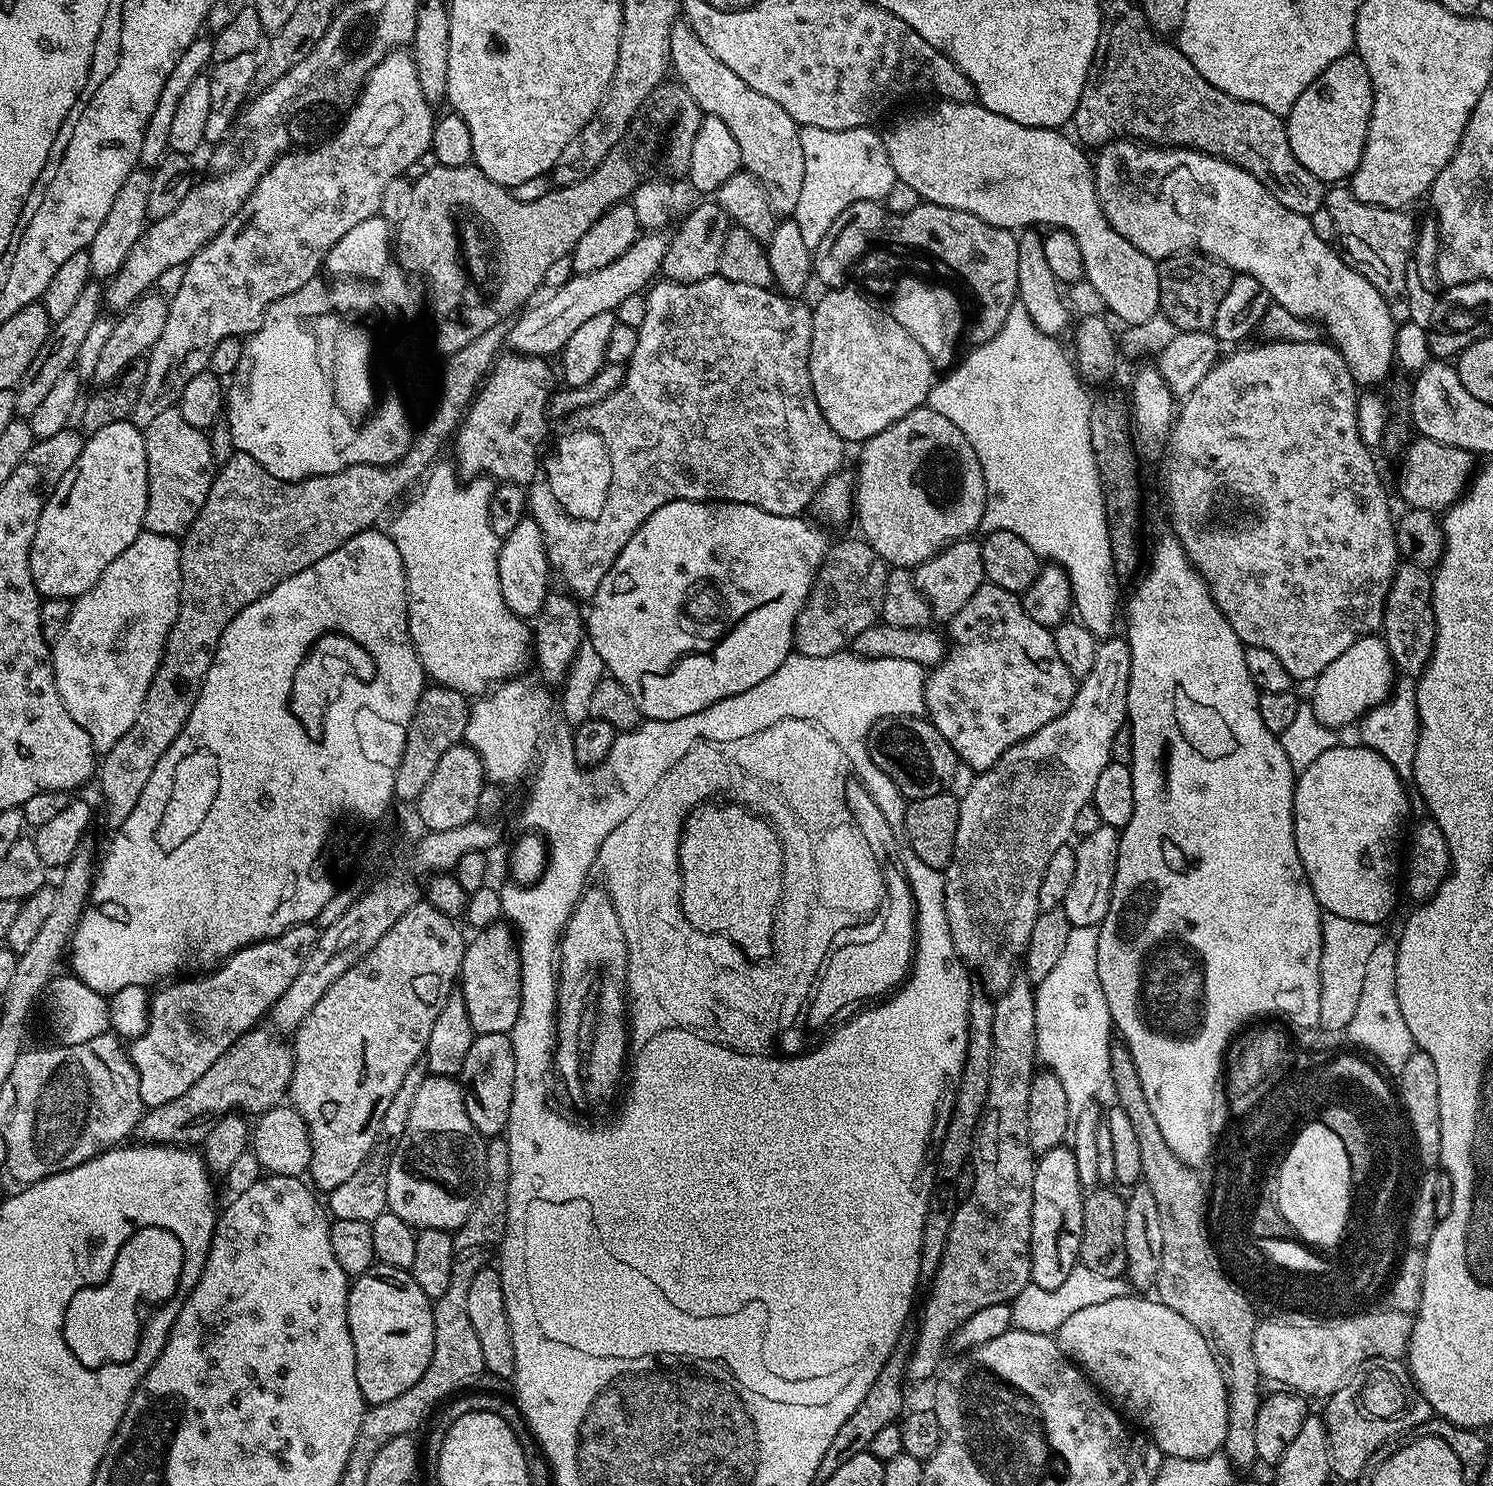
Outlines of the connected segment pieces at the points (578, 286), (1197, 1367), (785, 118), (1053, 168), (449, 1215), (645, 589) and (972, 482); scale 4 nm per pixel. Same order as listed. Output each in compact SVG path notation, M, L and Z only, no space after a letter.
M660 232L641 234L630 246L630 250L626 250L622 258L614 258L610 266L602 266L602 270L593 272L573 274L566 286L551 289L541 304L533 303L525 307L511 321L507 347L521 356L541 358L552 358L563 352L566 342L570 342L578 326L583 326L589 318L594 318L597 314L615 313L617 306L625 298L630 298L630 294L643 293L657 279L662 258L668 249L668 241L669 237Z
M1143 1295L1119 1296L1110 1302L1098 1302L1098 1306L1086 1306L1086 1310L1077 1310L1076 1313L1070 1314L1070 1318L1066 1318L1066 1322L1062 1322L1062 1326L1054 1333L1056 1344L1064 1351L1064 1355L1100 1389L1101 1393L1137 1429L1143 1430L1148 1439L1158 1445L1165 1457L1201 1459L1203 1456L1219 1453L1223 1449L1226 1438L1228 1395L1226 1394L1226 1386L1222 1382L1222 1374L1218 1370L1218 1362L1214 1362L1214 1354L1210 1354L1210 1346L1206 1346L1206 1338L1202 1338L1202 1334L1198 1334L1198 1330L1194 1330L1194 1326L1190 1326L1190 1322L1186 1322L1186 1318L1182 1314L1174 1314L1174 1310L1170 1310L1170 1306L1160 1303L1159 1299L1143 1300L1140 1296Z
M677 19L670 30L670 68L675 79L694 98L701 113L722 118L730 134L734 134L734 142L738 142L740 163L743 171L750 173L764 191L766 202L770 202L770 210L777 218L788 218L798 206L798 198L802 195L802 178L806 178L806 158L802 158L802 142L800 141L801 125L796 123L778 102L766 98L766 94L758 94L730 66L718 62L706 46L702 46L702 38L694 34L687 20Z
M946 100L933 104L936 105L929 112L920 112L917 116L908 116L905 120L898 121L884 136L886 154L890 158L890 166L894 166L894 174L897 180L901 180L909 185L911 189L916 190L918 195L920 195L921 201L929 204L937 204L938 206L946 206L954 210L962 210L966 214L974 214L974 218L982 218L982 222L986 222L990 226L998 226L999 228L1009 230L1028 230L1033 226L1040 226L1036 224L1048 224L1047 226L1051 226L1052 228L1065 228L1067 232L1074 234L1074 242L1078 242L1078 251L1082 254L1084 279L1090 282L1090 286L1094 286L1094 290L1098 290L1098 294L1102 296L1105 309L1109 313L1112 311L1118 319L1125 320L1125 325L1131 326L1146 322L1158 312L1160 307L1160 291L1158 290L1157 261L1151 260L1146 254L1142 254L1142 250L1130 246L1130 242L1126 242L1126 238L1122 238L1122 234L1118 234L1118 230L1114 230L1108 224L1106 214L1096 197L1096 178L1093 165L1090 163L1090 160L1084 157L1085 149L1075 139L1069 138L1067 140L1063 136L1065 134L1063 131L1054 128L1022 126L1002 114L994 114L990 110L986 110L979 102L959 104L953 100Z
M429 1074L418 1086L418 1094L414 1094L414 1102L410 1106L408 1121L404 1133L392 1151L386 1174L387 1211L398 1214L402 1222L411 1228L433 1228L443 1232L452 1232L460 1228L462 1222L474 1210L476 1199L484 1188L486 1178L486 1140L470 1122L470 1114L466 1114L464 1089L453 1077L434 1076Z
M675 500L654 510L654 514L642 522L630 542L622 546L622 554L618 554L606 578L602 578L598 590L590 598L592 609L586 612L586 636L594 644L594 649L598 650L607 675L622 682L630 698L638 702L638 710L644 720L673 720L686 718L686 714L698 714L698 710L706 710L706 706L714 706L714 702L722 698L730 698L734 694L742 694L742 690L750 690L750 686L758 686L762 678L770 678L770 674L774 674L774 670L778 670L778 666L782 666L782 662L793 655L792 632L796 628L796 619L804 608L812 583L816 581L816 571L820 569L820 563L830 547L830 540L824 537L825 529L811 519L804 519L803 515L770 514L749 504Z
M927 406L916 408L906 418L898 418L894 426L886 426L882 434L863 441L861 448L860 465L854 475L854 516L860 519L859 535L885 564L914 570L955 540L971 537L972 531L980 528L986 510L986 478L974 446L966 442L966 434L950 418Z

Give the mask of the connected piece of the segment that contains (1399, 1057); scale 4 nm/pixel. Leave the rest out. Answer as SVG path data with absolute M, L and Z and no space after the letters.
M1388 938L1380 939L1378 946L1374 946L1374 954L1370 954L1370 959L1366 961L1362 995L1358 998L1358 1007L1354 1009L1354 1018L1350 1018L1348 1023L1346 1036L1358 1047L1365 1048L1369 1052L1367 1055L1385 1073L1400 1073L1402 1066L1406 1066L1410 1054L1414 1051L1410 1026L1406 1026L1406 1018L1402 1018L1402 1006L1398 1006L1396 944L1388 941Z

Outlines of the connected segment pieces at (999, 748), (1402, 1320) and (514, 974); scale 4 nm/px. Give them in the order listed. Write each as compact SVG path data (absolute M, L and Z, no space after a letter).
M985 582L976 591L974 598L970 598L970 602L966 602L966 606L962 606L962 610L958 610L958 614L954 614L954 618L947 625L947 628L946 640L948 645L944 659L924 677L924 711L927 719L940 731L942 738L946 738L946 742L950 742L950 746L956 752L957 761L979 774L990 766L994 766L994 762L998 762L998 758L1002 758L1002 754L1006 754L1006 750L1010 750L1010 746L1030 738L1035 732L1042 730L1042 726L1054 722L1054 718L1062 715L1070 706L1072 699L1076 697L1078 682L1072 677L1070 670L1066 670L1066 662L1062 662L1062 658L1058 658L1058 649L1054 647L1051 631L1043 628L1038 622L1034 622L1030 618L1030 614L1026 614L1021 597L1017 593L1007 592L998 586Z
M1362 1312L1344 1317L1336 1317L1332 1321L1317 1323L1316 1320L1301 1319L1300 1316L1265 1315L1257 1323L1252 1338L1254 1362L1258 1362L1258 1370L1265 1381L1277 1380L1277 1385L1291 1390L1305 1398L1321 1396L1327 1398L1347 1384L1350 1377L1361 1364L1370 1360L1400 1360L1407 1353L1413 1317L1407 1312Z
M497 922L475 935L467 941L458 977L458 991L464 995L470 1026L476 1034L511 1033L514 1022L518 1022L522 990L520 946L515 931L507 923Z

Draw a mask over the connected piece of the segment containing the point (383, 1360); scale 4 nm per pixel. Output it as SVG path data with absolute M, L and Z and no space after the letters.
M379 1262L367 1268L361 1276L351 1281L348 1289L348 1325L350 1338L354 1342L354 1362L358 1374L358 1390L362 1390L365 1405L385 1404L398 1394L406 1394L414 1382L426 1374L430 1358L434 1354L434 1318L433 1301L422 1294L422 1286L414 1282L411 1271L407 1268L395 1268Z

